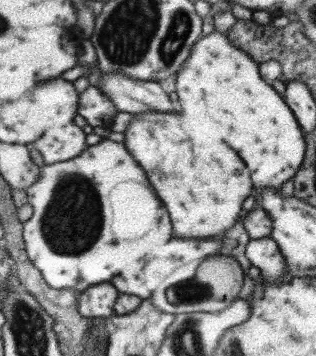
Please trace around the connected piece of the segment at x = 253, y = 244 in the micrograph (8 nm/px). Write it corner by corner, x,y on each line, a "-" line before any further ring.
271,237
249,239
244,250
249,262
259,269
259,278
265,282
279,282
285,276
284,258

